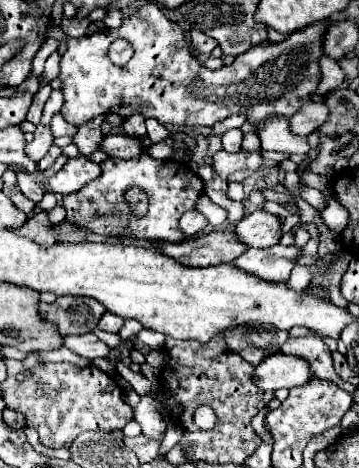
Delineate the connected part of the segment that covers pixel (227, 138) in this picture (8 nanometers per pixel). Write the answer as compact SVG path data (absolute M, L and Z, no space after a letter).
M240 128L231 129L222 135L223 148L230 153L238 153L242 149L243 133Z

